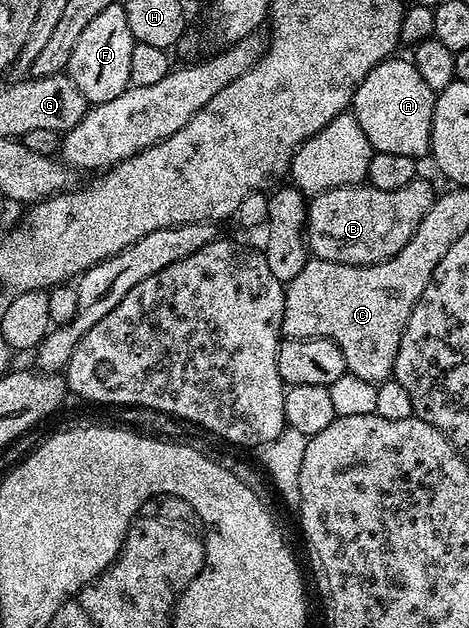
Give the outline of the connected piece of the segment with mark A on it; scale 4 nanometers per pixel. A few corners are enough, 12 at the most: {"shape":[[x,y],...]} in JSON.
{"shape":[[410,58],[383,59],[355,90],[375,151],[431,150],[437,92]]}

